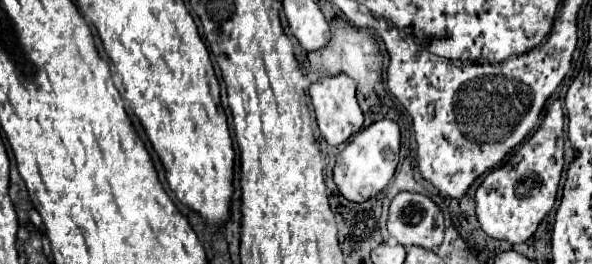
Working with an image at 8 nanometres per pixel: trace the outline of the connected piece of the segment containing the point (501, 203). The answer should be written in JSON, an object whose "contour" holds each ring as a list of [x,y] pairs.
{"contour":[[[555,100],[547,107],[541,127],[517,149],[503,167],[493,169],[475,193],[477,219],[481,229],[493,237],[509,243],[525,243],[539,227],[543,217],[553,209],[563,171],[563,107]]]}

